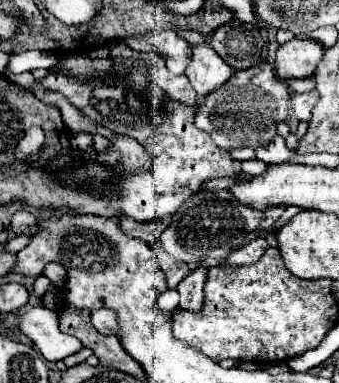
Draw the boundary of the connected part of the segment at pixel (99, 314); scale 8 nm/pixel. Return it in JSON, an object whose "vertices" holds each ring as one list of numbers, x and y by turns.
{"vertices":[[97,309,91,315,91,323,99,333,103,335,117,335,119,325,117,325,117,313,111,309]]}

